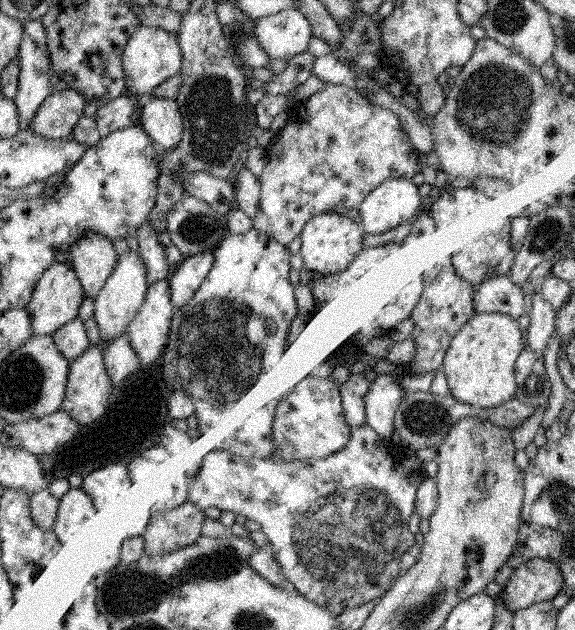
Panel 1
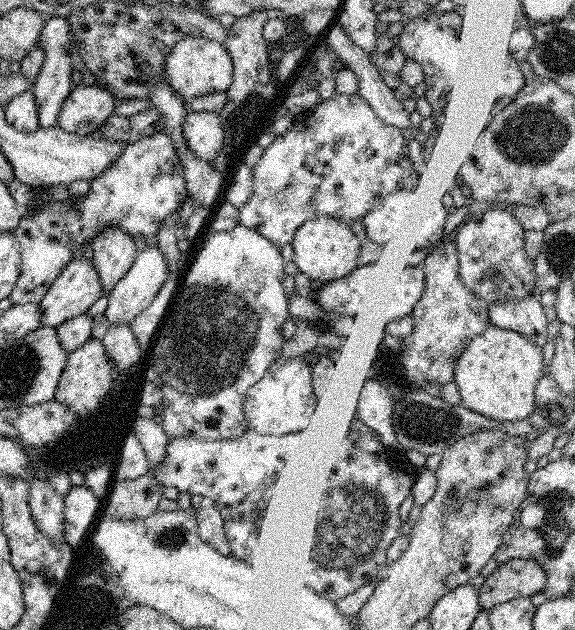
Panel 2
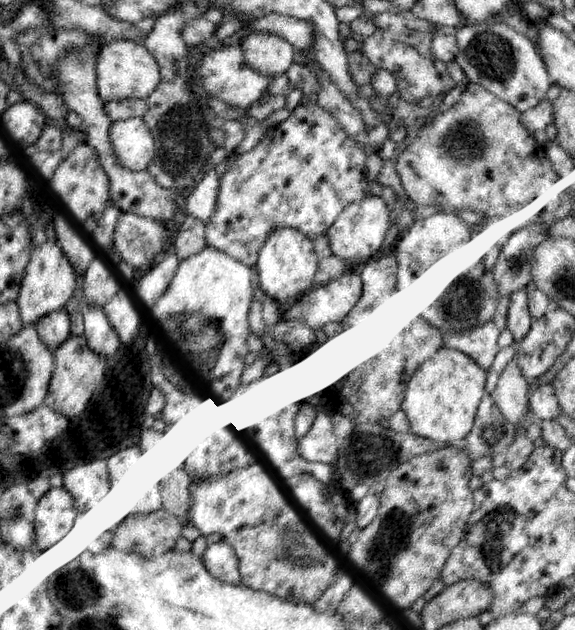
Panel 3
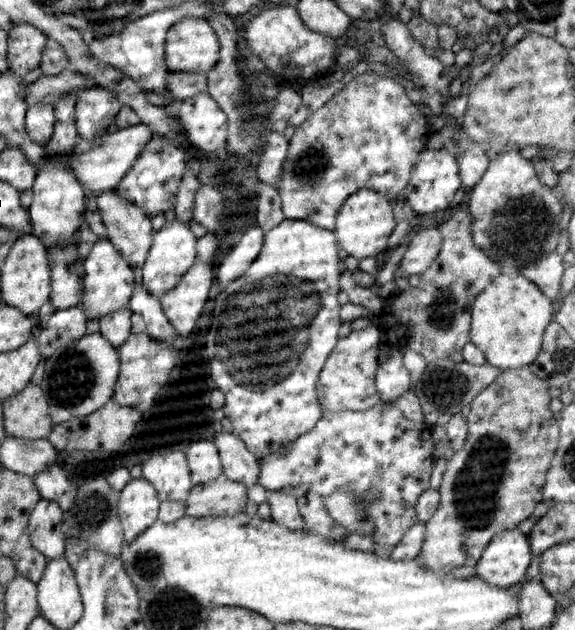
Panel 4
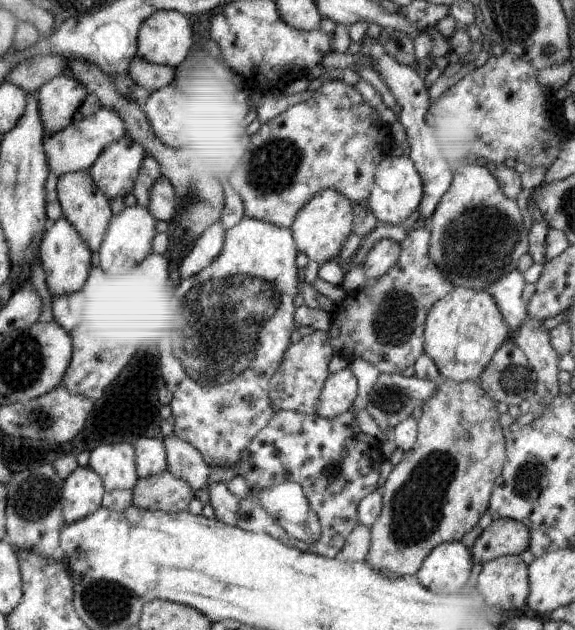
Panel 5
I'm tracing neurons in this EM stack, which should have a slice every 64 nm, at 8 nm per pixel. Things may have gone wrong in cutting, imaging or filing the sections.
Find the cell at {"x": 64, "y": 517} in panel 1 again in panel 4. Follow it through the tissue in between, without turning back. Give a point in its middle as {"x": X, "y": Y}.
{"x": 138, "y": 505}

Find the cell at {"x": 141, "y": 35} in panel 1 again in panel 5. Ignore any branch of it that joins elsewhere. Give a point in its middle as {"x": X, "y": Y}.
{"x": 165, "y": 38}

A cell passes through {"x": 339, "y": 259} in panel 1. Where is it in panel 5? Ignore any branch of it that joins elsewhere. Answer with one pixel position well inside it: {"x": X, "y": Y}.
{"x": 321, "y": 227}

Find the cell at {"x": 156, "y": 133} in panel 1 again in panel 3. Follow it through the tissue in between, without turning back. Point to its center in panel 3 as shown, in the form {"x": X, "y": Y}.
{"x": 130, "y": 138}

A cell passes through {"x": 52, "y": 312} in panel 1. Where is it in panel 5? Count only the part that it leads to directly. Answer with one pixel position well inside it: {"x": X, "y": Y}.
{"x": 66, "y": 261}

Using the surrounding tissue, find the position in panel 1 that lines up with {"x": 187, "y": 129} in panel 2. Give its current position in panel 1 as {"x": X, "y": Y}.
{"x": 149, "y": 117}

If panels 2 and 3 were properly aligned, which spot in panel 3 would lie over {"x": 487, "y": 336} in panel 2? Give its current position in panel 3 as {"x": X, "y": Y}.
{"x": 438, "y": 361}

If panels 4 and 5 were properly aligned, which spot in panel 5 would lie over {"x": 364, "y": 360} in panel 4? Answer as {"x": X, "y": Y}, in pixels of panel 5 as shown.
{"x": 316, "y": 365}

